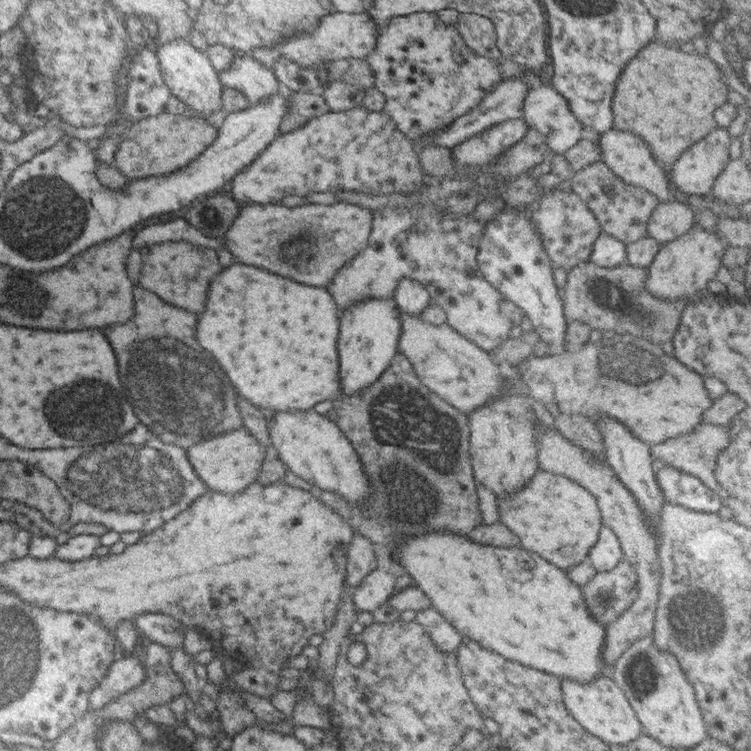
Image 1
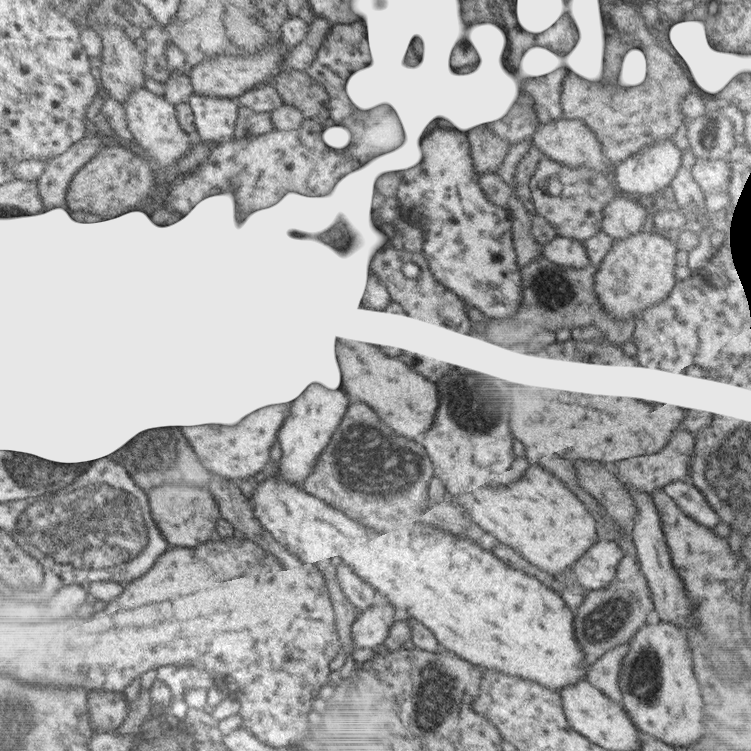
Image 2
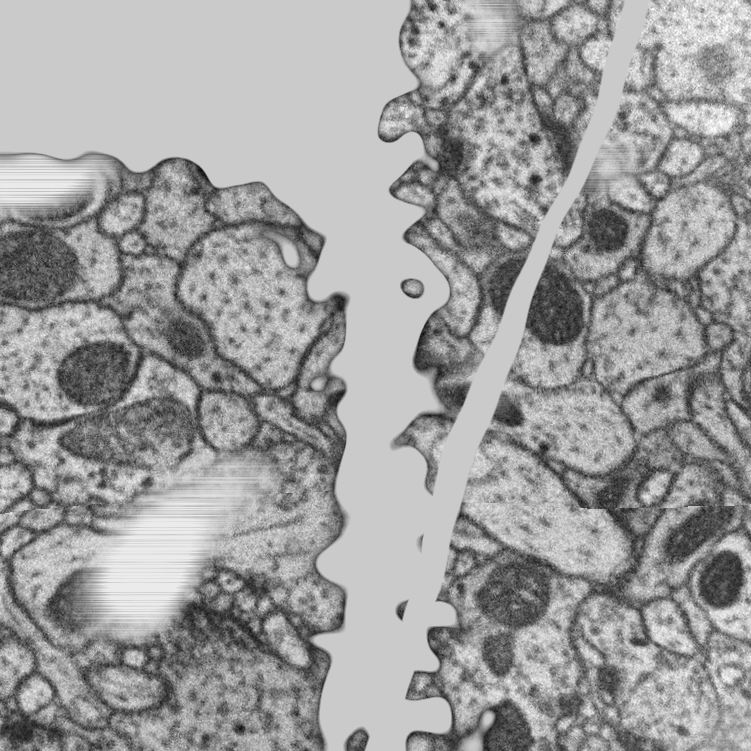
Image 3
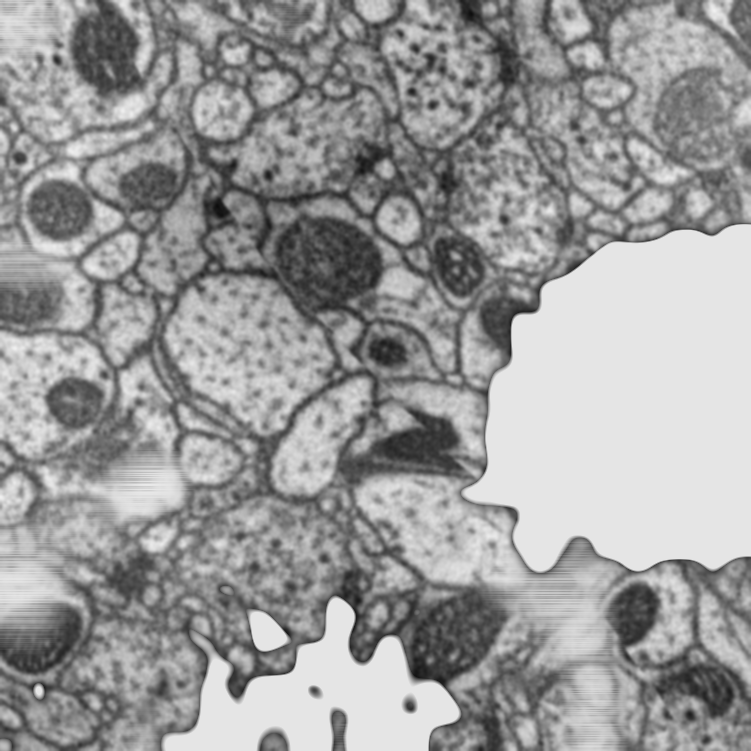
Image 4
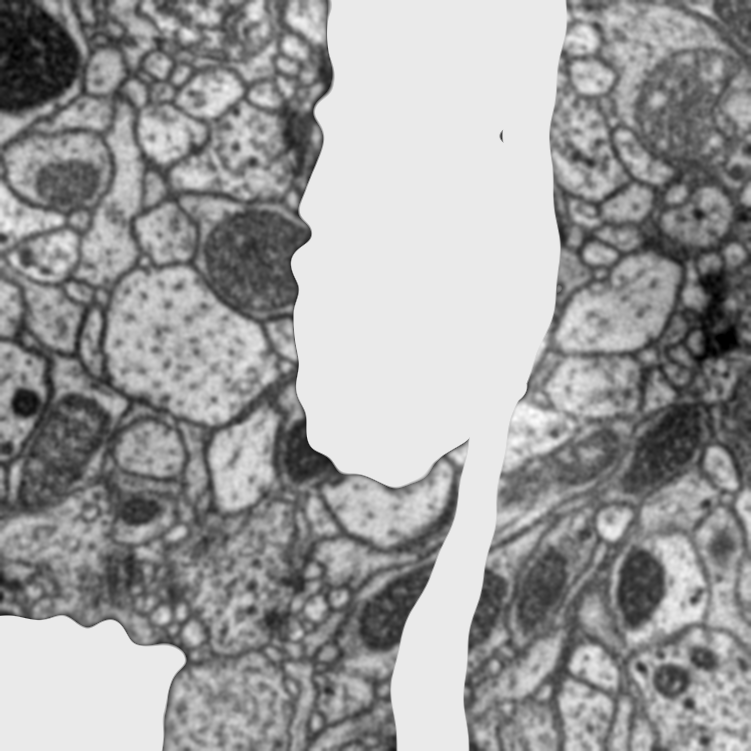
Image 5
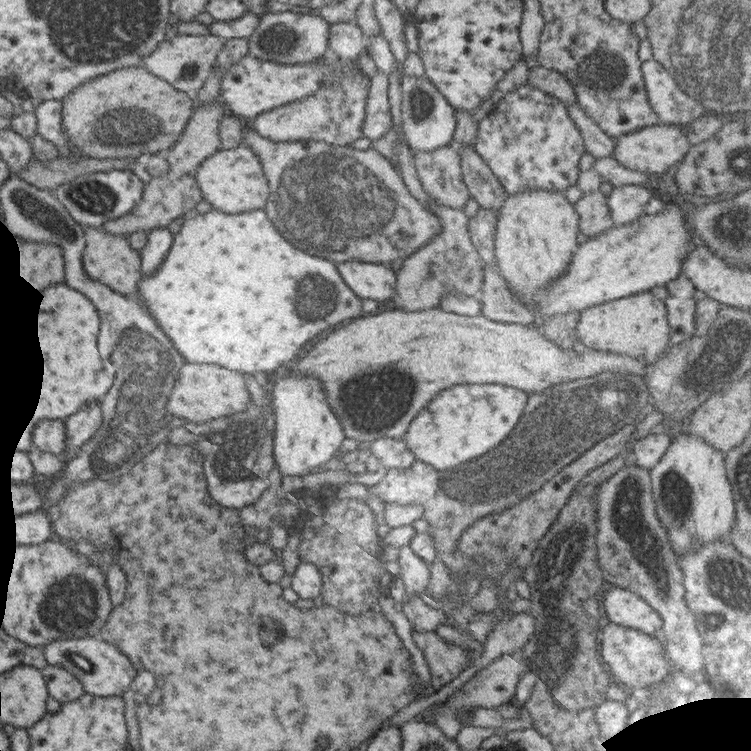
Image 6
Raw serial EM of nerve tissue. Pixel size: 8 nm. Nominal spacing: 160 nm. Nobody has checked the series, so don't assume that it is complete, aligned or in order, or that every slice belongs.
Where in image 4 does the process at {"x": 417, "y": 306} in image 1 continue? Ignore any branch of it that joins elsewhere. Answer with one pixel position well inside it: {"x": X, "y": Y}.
{"x": 398, "y": 218}

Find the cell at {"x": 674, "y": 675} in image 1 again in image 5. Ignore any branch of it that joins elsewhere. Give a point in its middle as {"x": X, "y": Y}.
{"x": 655, "y": 587}

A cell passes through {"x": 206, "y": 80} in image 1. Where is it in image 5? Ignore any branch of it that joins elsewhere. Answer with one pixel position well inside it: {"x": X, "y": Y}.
{"x": 163, "y": 134}

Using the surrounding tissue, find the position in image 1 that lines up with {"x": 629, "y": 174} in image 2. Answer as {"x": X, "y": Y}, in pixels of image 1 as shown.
{"x": 676, "y": 183}

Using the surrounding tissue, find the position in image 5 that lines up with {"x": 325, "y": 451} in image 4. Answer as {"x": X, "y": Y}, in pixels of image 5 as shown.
{"x": 276, "y": 435}

